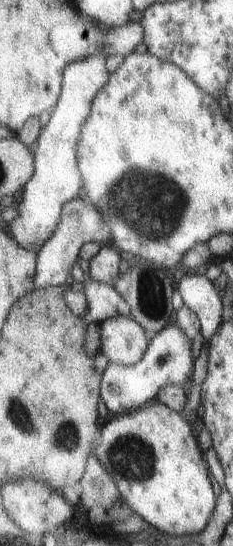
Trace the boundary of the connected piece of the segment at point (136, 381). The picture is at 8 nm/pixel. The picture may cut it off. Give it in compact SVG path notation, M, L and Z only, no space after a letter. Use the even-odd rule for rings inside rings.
M175 323L153 336L143 359L132 366L110 363L101 351L94 355L97 371L102 374L100 387L103 403L108 412L115 416L138 410L157 400L158 393L165 386L178 385L188 388L195 371L195 356L192 343L185 332Z

